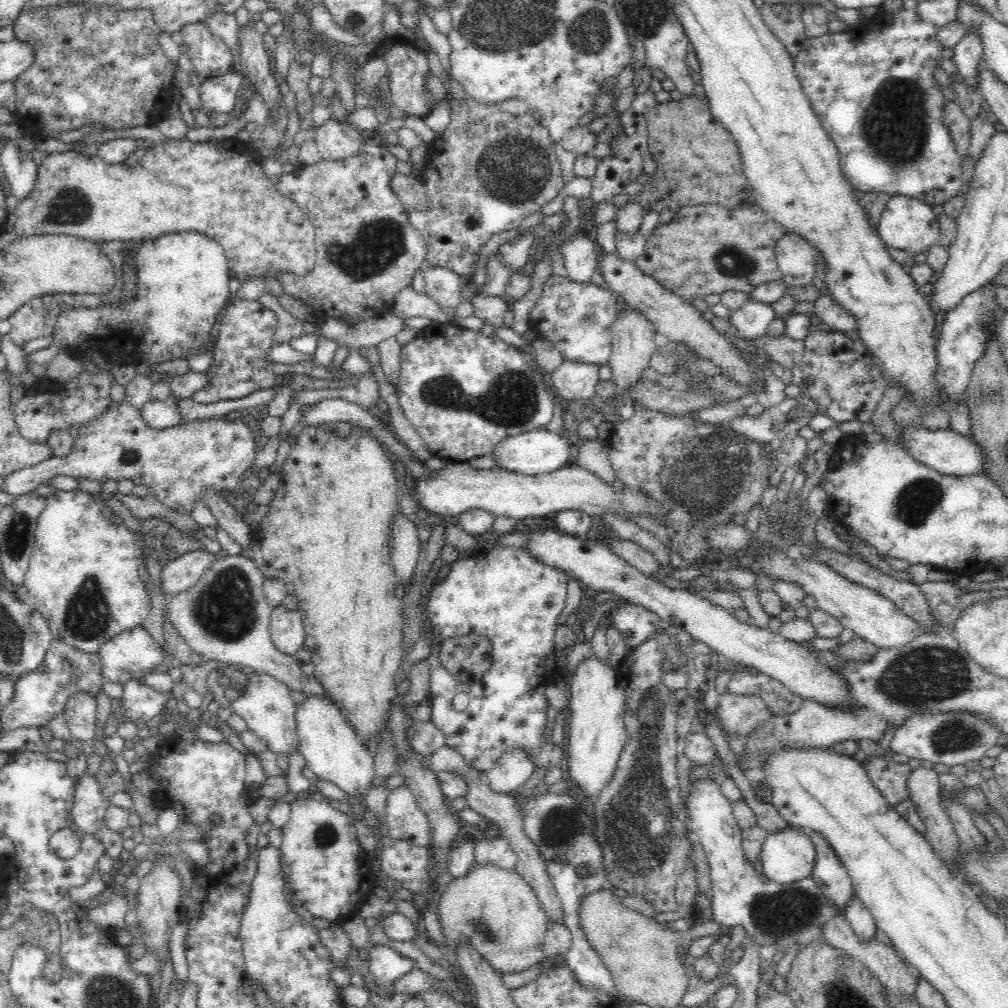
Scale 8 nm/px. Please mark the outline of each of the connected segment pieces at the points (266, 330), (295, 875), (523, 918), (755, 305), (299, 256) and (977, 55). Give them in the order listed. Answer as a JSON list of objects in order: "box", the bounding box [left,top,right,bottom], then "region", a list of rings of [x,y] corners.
[{"box":[191,296,277,404],"region":[[[236,296],[230,300],[227,308],[220,312],[220,330],[212,346],[212,359],[215,364],[209,382],[196,390],[191,398],[200,404],[210,404],[218,400],[236,400],[252,394],[255,390],[272,388],[276,384],[277,374],[270,367],[274,361],[270,359],[270,350],[276,346],[273,340],[277,330],[275,312],[256,301],[243,300]]]},{"box":[279,789,379,922],"region":[[[314,789],[291,804],[290,822],[281,829],[284,837],[279,849],[289,900],[326,921],[338,922],[359,913],[360,904],[379,879],[361,848],[357,829],[346,814],[334,810],[330,801]]]},{"box":[435,863,547,973],"region":[[[492,863],[470,866],[464,876],[453,878],[442,891],[435,891],[435,902],[439,925],[444,933],[445,941],[454,945],[455,942],[466,941],[470,947],[478,951],[499,973],[520,972],[533,964],[545,961],[543,942],[546,936],[547,917],[533,888],[515,871],[514,868],[500,868]]]},{"box":[728,297,777,339],"region":[[[749,297],[741,308],[732,311],[728,321],[740,337],[760,339],[767,335],[770,323],[777,318],[770,304],[754,301],[754,298]]]},{"box":[14,137,316,297],"region":[[[237,137],[224,138],[224,140],[208,140],[207,142],[192,142],[186,138],[174,140],[164,140],[160,144],[154,144],[140,158],[133,168],[124,167],[122,164],[115,165],[108,161],[100,159],[98,155],[84,156],[76,151],[54,152],[44,156],[39,164],[36,164],[36,182],[34,188],[30,190],[30,194],[26,198],[22,198],[18,203],[15,211],[16,220],[14,222],[14,235],[18,238],[40,236],[40,235],[72,235],[74,237],[86,239],[96,243],[108,242],[113,245],[119,245],[126,241],[134,241],[142,239],[154,240],[166,232],[201,232],[204,236],[214,240],[224,249],[226,255],[229,274],[231,277],[238,278],[239,281],[250,280],[261,276],[266,281],[266,293],[270,293],[277,297],[283,294],[282,285],[276,279],[278,270],[285,272],[293,272],[298,276],[304,276],[306,272],[310,272],[314,268],[316,257],[315,228],[310,219],[306,218],[306,213],[302,212],[294,201],[283,197],[275,184],[264,174],[258,155],[257,146],[250,142],[240,141]]]},{"box":[951,30,983,86],"region":[[[966,30],[962,40],[953,48],[951,58],[958,69],[960,76],[964,76],[965,83],[976,86],[978,64],[983,60],[983,42],[975,30]]]}]

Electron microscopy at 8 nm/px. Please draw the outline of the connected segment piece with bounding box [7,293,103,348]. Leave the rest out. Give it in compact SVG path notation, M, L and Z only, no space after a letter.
M55 293L34 298L7 319L12 325L10 339L22 348L34 339L52 336L62 312L98 308L102 304L100 296L84 294Z

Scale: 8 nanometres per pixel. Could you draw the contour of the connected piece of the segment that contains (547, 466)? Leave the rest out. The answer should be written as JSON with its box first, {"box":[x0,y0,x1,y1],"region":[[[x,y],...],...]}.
{"box":[491,428,571,475],"region":[[[542,428],[522,432],[522,434],[502,440],[491,452],[491,455],[494,460],[498,461],[502,469],[508,469],[518,474],[537,475],[554,472],[559,468],[568,466],[568,462],[570,462],[570,447],[571,443],[567,438]]]}

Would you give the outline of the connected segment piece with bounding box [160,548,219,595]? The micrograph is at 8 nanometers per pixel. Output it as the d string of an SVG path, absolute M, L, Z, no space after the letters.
M202 548L168 561L161 569L161 590L168 595L177 595L192 588L218 557L219 555Z

